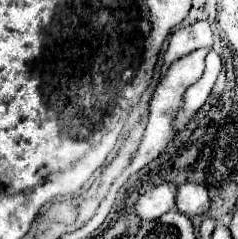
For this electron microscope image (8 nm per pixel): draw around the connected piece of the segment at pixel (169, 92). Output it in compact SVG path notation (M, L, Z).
M198 48L192 54L186 54L182 58L178 58L176 62L172 62L166 70L164 80L160 80L160 84L156 86L152 98L150 98L150 116L148 116L148 126L144 130L144 138L138 144L138 150L132 156L132 162L142 162L142 166L150 164L154 158L158 158L158 154L168 146L168 142L172 140L174 132L172 132L172 116L176 116L176 108L180 108L180 100L182 94L186 92L188 86L192 86L204 72L204 58L210 52L210 48Z

